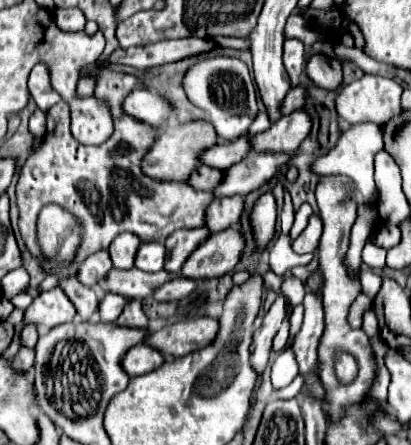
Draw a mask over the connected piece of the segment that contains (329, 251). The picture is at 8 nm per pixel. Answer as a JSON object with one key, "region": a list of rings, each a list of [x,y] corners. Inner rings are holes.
{"region":[[[320,176],[318,186],[316,186],[316,202],[320,208],[322,222],[324,222],[324,234],[320,240],[320,248],[316,252],[318,262],[320,262],[320,270],[324,272],[322,296],[324,296],[324,312],[326,312],[326,330],[324,330],[322,342],[318,346],[318,360],[322,362],[320,380],[324,382],[324,388],[328,392],[328,412],[332,414],[334,420],[338,420],[344,406],[350,406],[352,402],[364,400],[368,386],[372,384],[376,364],[372,362],[372,354],[368,350],[368,336],[362,330],[352,330],[346,322],[348,308],[356,300],[356,296],[360,294],[360,282],[348,278],[344,264],[342,264],[344,250],[348,250],[348,234],[350,234],[350,228],[356,220],[356,206],[358,206],[356,186],[346,176]],[[340,352],[352,354],[358,362],[358,374],[350,384],[342,384],[334,372],[334,360],[336,360],[336,354],[340,354]]]}

